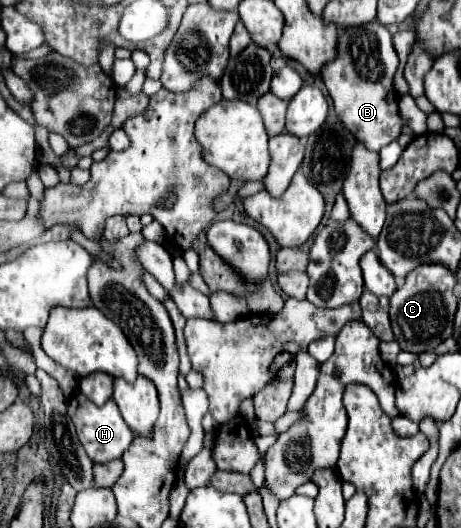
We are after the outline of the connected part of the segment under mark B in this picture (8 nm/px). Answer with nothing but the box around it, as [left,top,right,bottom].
[322,21,406,151]

